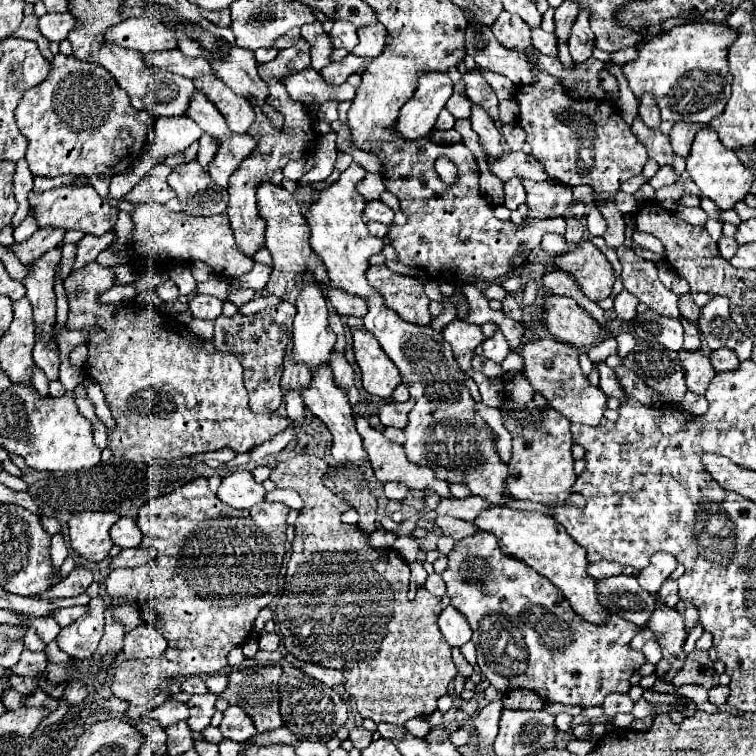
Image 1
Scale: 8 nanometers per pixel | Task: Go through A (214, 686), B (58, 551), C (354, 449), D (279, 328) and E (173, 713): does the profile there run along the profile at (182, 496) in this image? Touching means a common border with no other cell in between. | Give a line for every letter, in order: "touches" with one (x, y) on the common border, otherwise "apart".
A: touches (215, 673)
B: apart
C: apart
D: apart
E: touches (158, 706)

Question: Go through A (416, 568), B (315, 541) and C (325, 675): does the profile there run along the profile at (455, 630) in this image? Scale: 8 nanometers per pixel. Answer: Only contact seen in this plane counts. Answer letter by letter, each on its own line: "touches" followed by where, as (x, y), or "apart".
A: apart
B: touches (441, 631)
C: apart

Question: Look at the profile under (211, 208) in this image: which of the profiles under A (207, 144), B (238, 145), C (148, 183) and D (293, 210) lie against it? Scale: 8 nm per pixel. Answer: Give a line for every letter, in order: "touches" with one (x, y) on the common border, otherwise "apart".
A: touches (201, 165)
B: touches (214, 180)
C: touches (170, 185)
D: apart

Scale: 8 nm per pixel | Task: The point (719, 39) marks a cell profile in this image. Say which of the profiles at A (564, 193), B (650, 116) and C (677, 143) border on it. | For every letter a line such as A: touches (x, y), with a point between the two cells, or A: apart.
A: apart
B: touches (655, 102)
C: touches (690, 122)

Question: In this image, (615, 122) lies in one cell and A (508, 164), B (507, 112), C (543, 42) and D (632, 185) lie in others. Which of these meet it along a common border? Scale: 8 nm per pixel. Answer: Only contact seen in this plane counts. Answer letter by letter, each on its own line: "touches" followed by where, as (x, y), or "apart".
A: touches (542, 165)
B: touches (518, 108)
C: touches (533, 43)
D: touches (628, 179)

